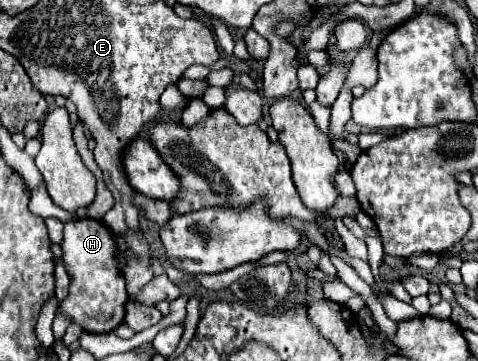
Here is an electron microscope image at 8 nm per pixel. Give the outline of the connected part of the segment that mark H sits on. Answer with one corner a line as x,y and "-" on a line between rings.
71,219
65,223
61,243
63,263
69,273
69,293
59,303
59,313
73,325
93,335
115,331
123,323
125,303
129,301
121,267
117,265
117,243
113,231
99,219

